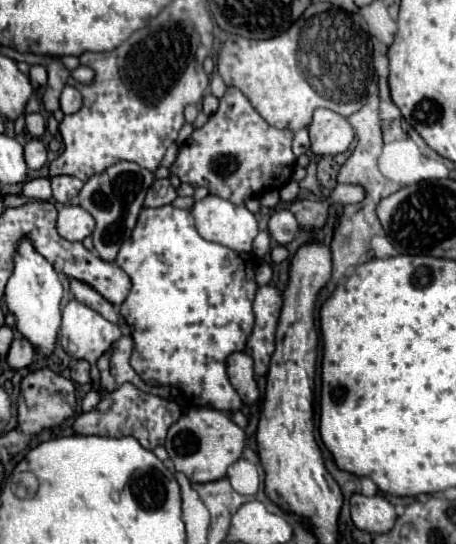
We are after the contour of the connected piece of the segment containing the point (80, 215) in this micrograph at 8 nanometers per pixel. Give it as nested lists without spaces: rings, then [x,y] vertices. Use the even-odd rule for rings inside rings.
[[[61,205],[57,215],[57,231],[67,241],[83,241],[93,233],[93,217],[79,205]]]

